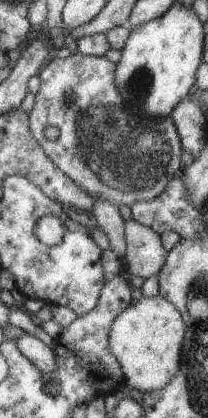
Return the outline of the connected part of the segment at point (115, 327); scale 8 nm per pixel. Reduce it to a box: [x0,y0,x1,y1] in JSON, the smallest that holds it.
[108,295,186,393]

